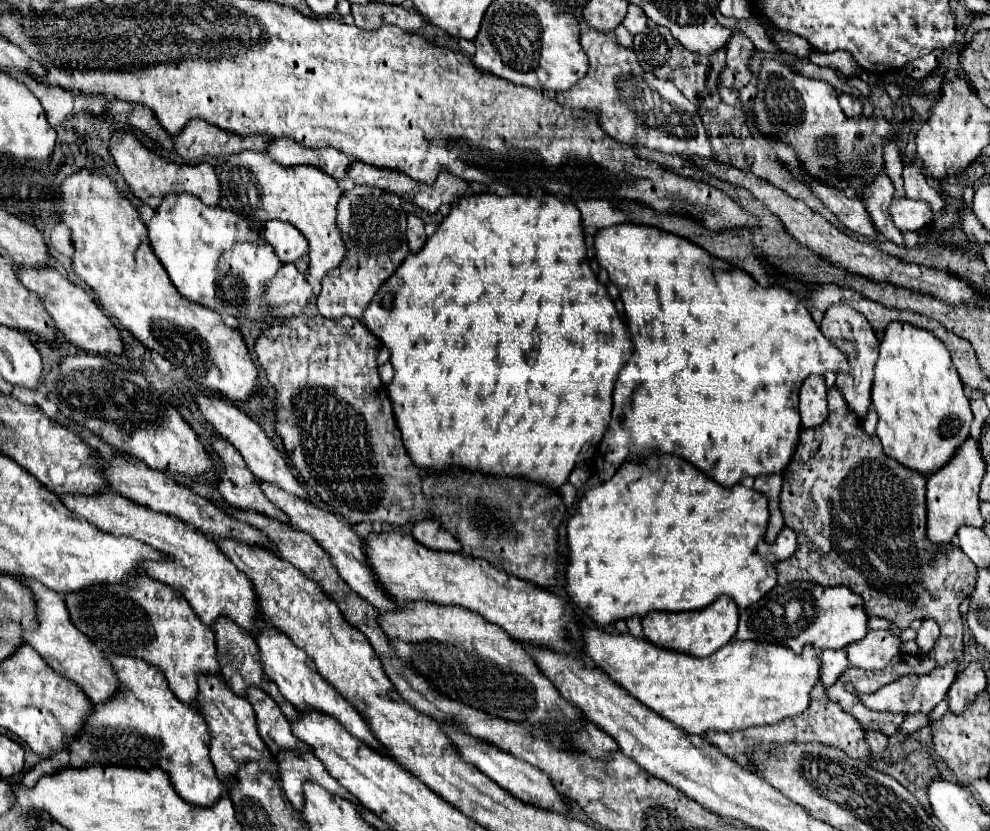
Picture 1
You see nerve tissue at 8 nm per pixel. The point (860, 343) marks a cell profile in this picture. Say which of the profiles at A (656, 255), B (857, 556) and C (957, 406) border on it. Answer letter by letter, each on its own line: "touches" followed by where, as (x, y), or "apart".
A: touches (834, 344)
B: touches (847, 405)
C: touches (873, 375)

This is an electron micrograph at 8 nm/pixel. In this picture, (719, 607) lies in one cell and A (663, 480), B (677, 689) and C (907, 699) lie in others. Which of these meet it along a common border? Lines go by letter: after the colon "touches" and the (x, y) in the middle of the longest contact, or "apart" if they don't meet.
A: touches (696, 609)
B: touches (682, 652)
C: apart

